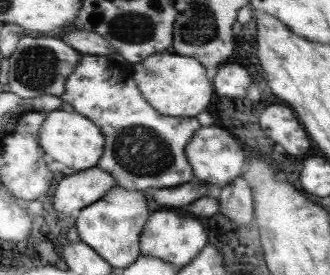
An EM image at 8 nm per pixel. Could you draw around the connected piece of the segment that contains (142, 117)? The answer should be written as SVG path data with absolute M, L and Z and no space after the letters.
M80 53L78 66L66 78L64 94L60 96L64 103L91 119L104 132L105 148L97 166L109 172L116 184L126 190L170 188L198 181L186 157L186 144L201 128L198 119L159 114L132 78L110 78L114 68L106 55Z

